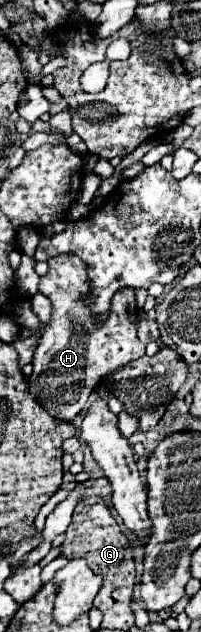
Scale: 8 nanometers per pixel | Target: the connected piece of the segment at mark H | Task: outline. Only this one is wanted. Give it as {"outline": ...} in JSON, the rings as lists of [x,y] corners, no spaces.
{"outline":[[[60,255],[52,257],[48,265],[48,275],[40,279],[40,293],[50,297],[54,313],[34,351],[34,371],[28,383],[32,397],[36,399],[36,403],[42,403],[40,407],[44,407],[48,415],[72,423],[74,417],[84,409],[88,395],[102,381],[102,377],[142,357],[146,343],[136,337],[138,309],[132,289],[120,289],[112,299],[108,319],[102,325],[94,327],[92,315],[82,301],[88,293],[88,275],[84,263],[76,259],[76,255]]]}

